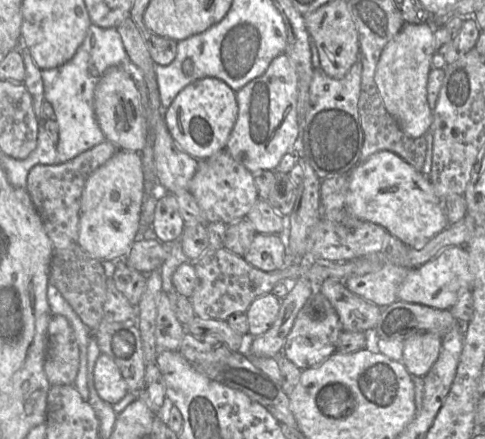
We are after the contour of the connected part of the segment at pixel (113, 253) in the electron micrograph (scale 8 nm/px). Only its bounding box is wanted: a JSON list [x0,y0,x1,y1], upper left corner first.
[78,149,145,261]

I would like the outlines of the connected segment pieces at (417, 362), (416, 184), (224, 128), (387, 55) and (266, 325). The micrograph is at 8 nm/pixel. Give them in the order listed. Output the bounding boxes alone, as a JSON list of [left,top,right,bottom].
[[401,332,442,377],[346,150,449,248],[164,76,237,160],[374,23,435,138],[246,292,281,337]]

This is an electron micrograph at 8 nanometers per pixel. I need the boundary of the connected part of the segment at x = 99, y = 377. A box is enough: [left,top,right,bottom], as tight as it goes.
[94,354,130,406]

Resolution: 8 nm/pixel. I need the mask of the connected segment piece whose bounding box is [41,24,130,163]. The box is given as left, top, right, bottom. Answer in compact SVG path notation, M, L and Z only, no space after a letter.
M91 24L82 44L69 61L41 71L44 98L52 105L54 119L59 127L57 163L67 162L106 139L95 117L94 91L100 77L108 68L129 65L128 54L117 28L101 28Z

